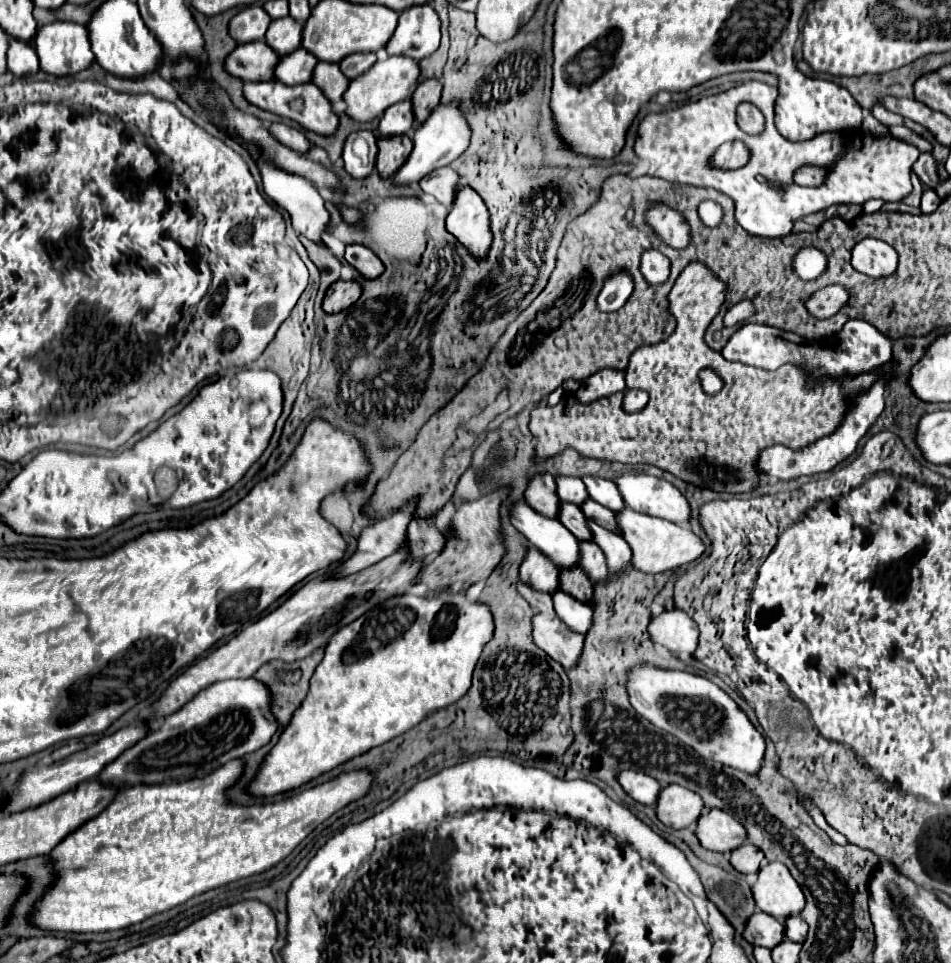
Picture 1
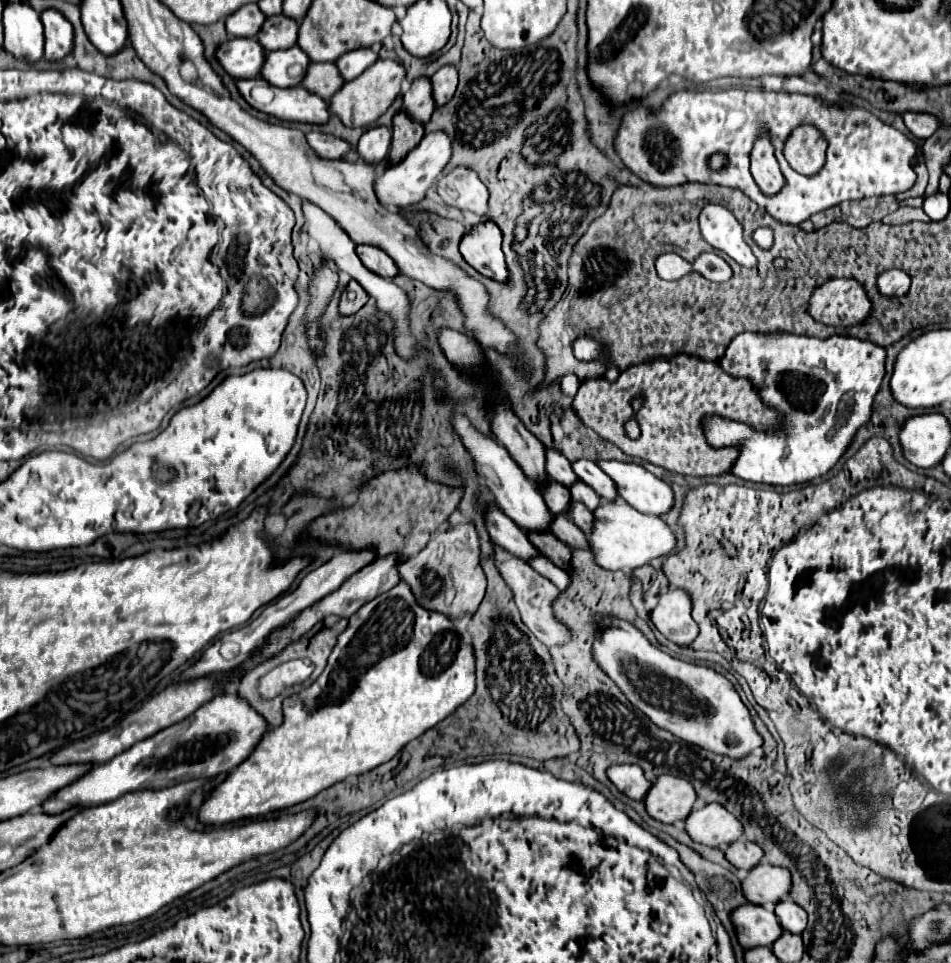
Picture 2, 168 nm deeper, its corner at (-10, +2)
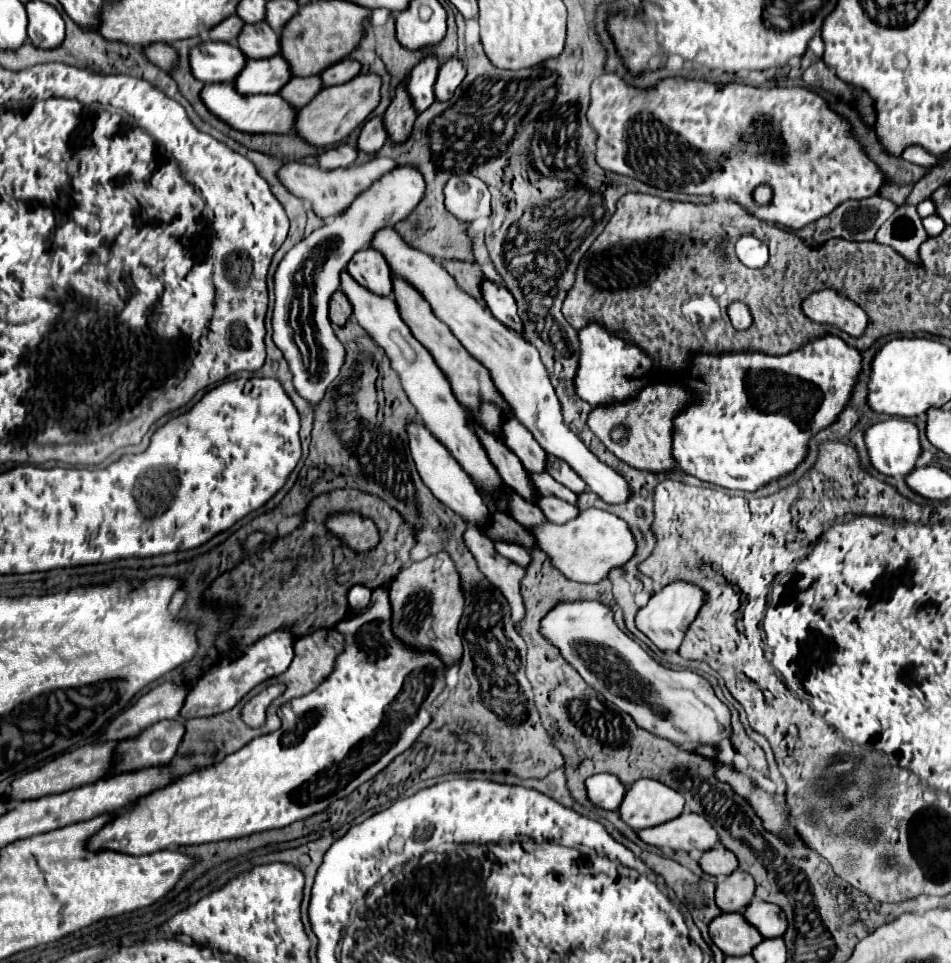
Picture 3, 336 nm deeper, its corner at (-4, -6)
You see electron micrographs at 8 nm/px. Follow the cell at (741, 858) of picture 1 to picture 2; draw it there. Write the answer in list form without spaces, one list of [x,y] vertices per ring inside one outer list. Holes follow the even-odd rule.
[[[735,840],[723,850],[723,854],[735,868],[743,870],[751,870],[763,858],[763,850],[749,840]]]

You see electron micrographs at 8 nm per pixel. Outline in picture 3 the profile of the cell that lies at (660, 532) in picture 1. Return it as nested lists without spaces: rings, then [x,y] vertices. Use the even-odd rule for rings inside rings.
[[[597,508],[583,510],[575,520],[567,524],[559,526],[545,522],[531,532],[537,540],[537,548],[551,556],[553,566],[557,566],[569,580],[585,584],[597,584],[605,580],[611,570],[623,568],[623,564],[627,564],[637,550],[637,542],[633,538],[633,532],[629,532],[625,520]]]

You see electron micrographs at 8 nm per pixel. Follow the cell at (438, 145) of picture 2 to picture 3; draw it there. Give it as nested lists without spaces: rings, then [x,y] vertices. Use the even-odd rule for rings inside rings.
[[[413,164],[395,166],[393,172],[381,176],[363,194],[355,198],[351,208],[333,222],[315,230],[311,236],[295,244],[281,260],[275,274],[275,310],[273,310],[273,342],[281,348],[289,362],[297,392],[313,406],[323,398],[327,386],[337,378],[343,364],[343,344],[337,340],[329,320],[329,300],[339,290],[339,272],[349,258],[363,250],[373,234],[383,226],[395,226],[409,216],[425,196],[425,180]]]

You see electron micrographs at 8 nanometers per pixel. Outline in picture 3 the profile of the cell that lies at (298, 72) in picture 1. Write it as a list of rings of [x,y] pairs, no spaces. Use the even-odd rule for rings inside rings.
[[[277,54],[265,60],[247,60],[235,88],[241,94],[277,94],[289,80],[289,62]]]

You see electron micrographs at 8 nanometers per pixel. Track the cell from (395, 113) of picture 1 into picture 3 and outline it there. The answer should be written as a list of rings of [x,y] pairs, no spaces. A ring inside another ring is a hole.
[[[425,58],[409,74],[407,92],[413,100],[413,108],[419,114],[425,112],[425,108],[429,108],[429,104],[435,102],[433,84],[435,84],[435,78],[437,78],[437,68],[439,68],[437,58]]]

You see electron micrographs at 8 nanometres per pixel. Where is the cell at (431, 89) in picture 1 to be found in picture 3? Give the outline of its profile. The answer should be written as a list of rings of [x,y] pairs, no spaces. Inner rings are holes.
[[[451,58],[439,68],[439,76],[435,82],[435,98],[437,100],[449,100],[455,92],[455,88],[465,78],[465,68],[457,58]]]

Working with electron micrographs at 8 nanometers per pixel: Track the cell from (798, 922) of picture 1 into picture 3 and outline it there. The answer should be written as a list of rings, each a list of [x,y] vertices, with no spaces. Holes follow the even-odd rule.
[[[753,900],[745,908],[745,918],[765,936],[765,938],[777,938],[785,934],[787,928],[787,918],[781,908],[763,902],[763,900]]]

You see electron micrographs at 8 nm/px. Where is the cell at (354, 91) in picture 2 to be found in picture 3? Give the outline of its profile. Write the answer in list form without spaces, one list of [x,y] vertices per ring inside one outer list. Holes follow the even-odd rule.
[[[357,74],[353,80],[323,88],[305,108],[297,114],[295,132],[313,146],[331,146],[345,140],[355,128],[359,128],[369,114],[379,106],[381,100],[381,76],[377,74]]]

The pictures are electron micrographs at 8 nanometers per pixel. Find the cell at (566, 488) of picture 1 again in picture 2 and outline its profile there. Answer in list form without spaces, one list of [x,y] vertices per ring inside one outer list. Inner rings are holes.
[[[545,448],[545,470],[563,486],[569,486],[577,480],[577,476],[571,472],[571,462],[555,448]]]

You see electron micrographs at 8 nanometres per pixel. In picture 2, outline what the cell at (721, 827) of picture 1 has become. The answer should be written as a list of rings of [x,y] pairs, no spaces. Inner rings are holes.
[[[705,804],[701,810],[693,810],[687,816],[685,832],[693,842],[727,848],[727,844],[743,836],[743,826],[721,804]]]

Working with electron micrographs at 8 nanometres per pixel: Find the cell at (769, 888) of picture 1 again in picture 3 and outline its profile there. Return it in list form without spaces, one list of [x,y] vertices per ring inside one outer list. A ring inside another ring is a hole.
[[[743,870],[733,872],[717,884],[715,902],[723,912],[743,912],[755,896],[755,880]]]

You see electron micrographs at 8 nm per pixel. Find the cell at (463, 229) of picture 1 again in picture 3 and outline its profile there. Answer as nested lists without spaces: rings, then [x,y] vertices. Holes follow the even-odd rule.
[[[481,280],[481,294],[487,302],[487,308],[493,312],[497,320],[511,326],[515,332],[521,332],[521,320],[517,316],[517,304],[513,300],[513,294],[503,286],[495,284],[493,280]]]

